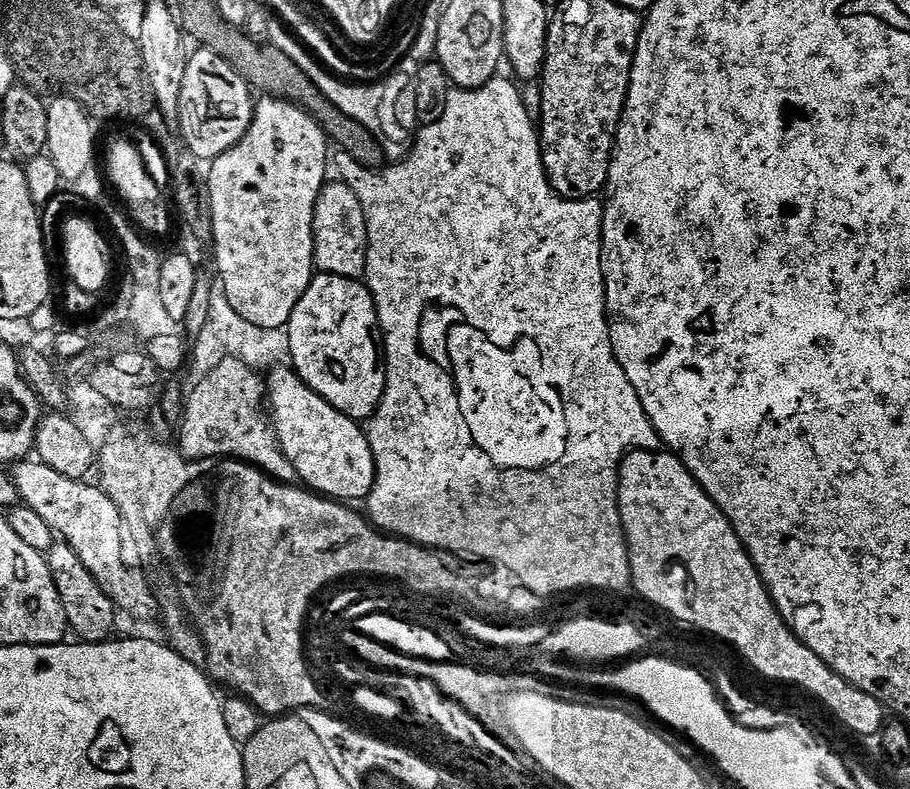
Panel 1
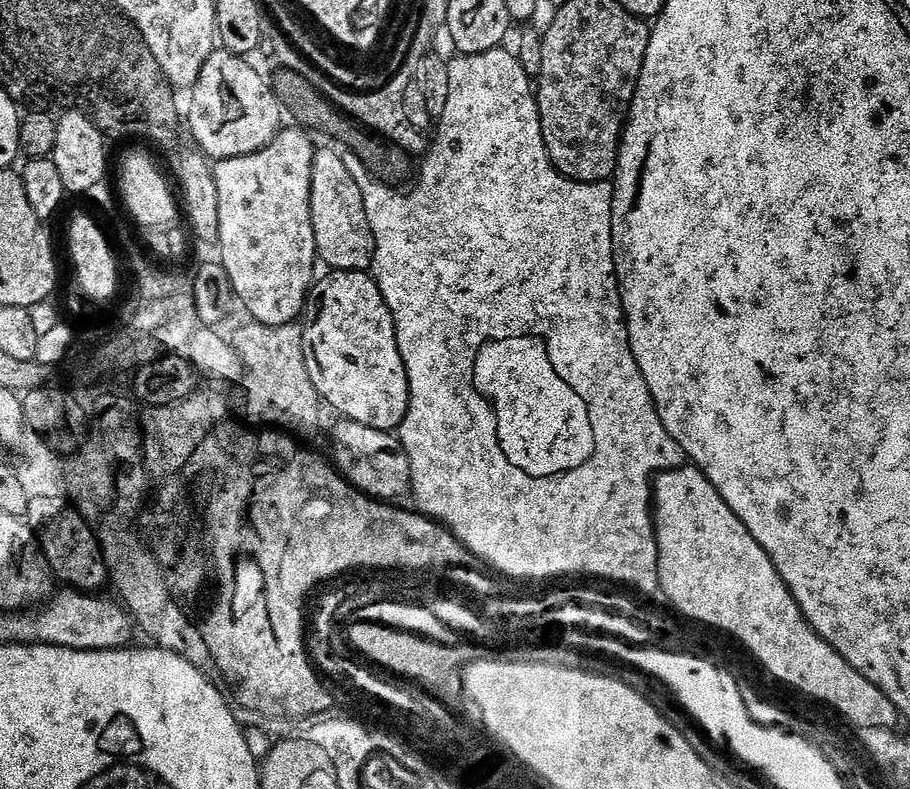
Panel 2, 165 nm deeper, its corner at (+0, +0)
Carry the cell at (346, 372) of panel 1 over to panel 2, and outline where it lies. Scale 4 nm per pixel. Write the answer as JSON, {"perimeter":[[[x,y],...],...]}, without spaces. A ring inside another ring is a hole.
{"perimeter":[[[332,270],[327,274],[329,276],[324,276],[321,280],[319,277],[311,285],[306,297],[306,317],[308,316],[308,321],[303,321],[302,331],[304,333],[304,365],[310,374],[310,382],[314,382],[314,390],[318,390],[321,401],[327,407],[329,404],[334,411],[341,412],[339,415],[343,419],[353,420],[362,426],[370,426],[379,432],[392,432],[399,429],[408,409],[408,379],[406,378],[406,370],[396,341],[396,324],[392,321],[392,312],[388,309],[388,303],[384,301],[380,288],[368,272],[338,272]]]}

